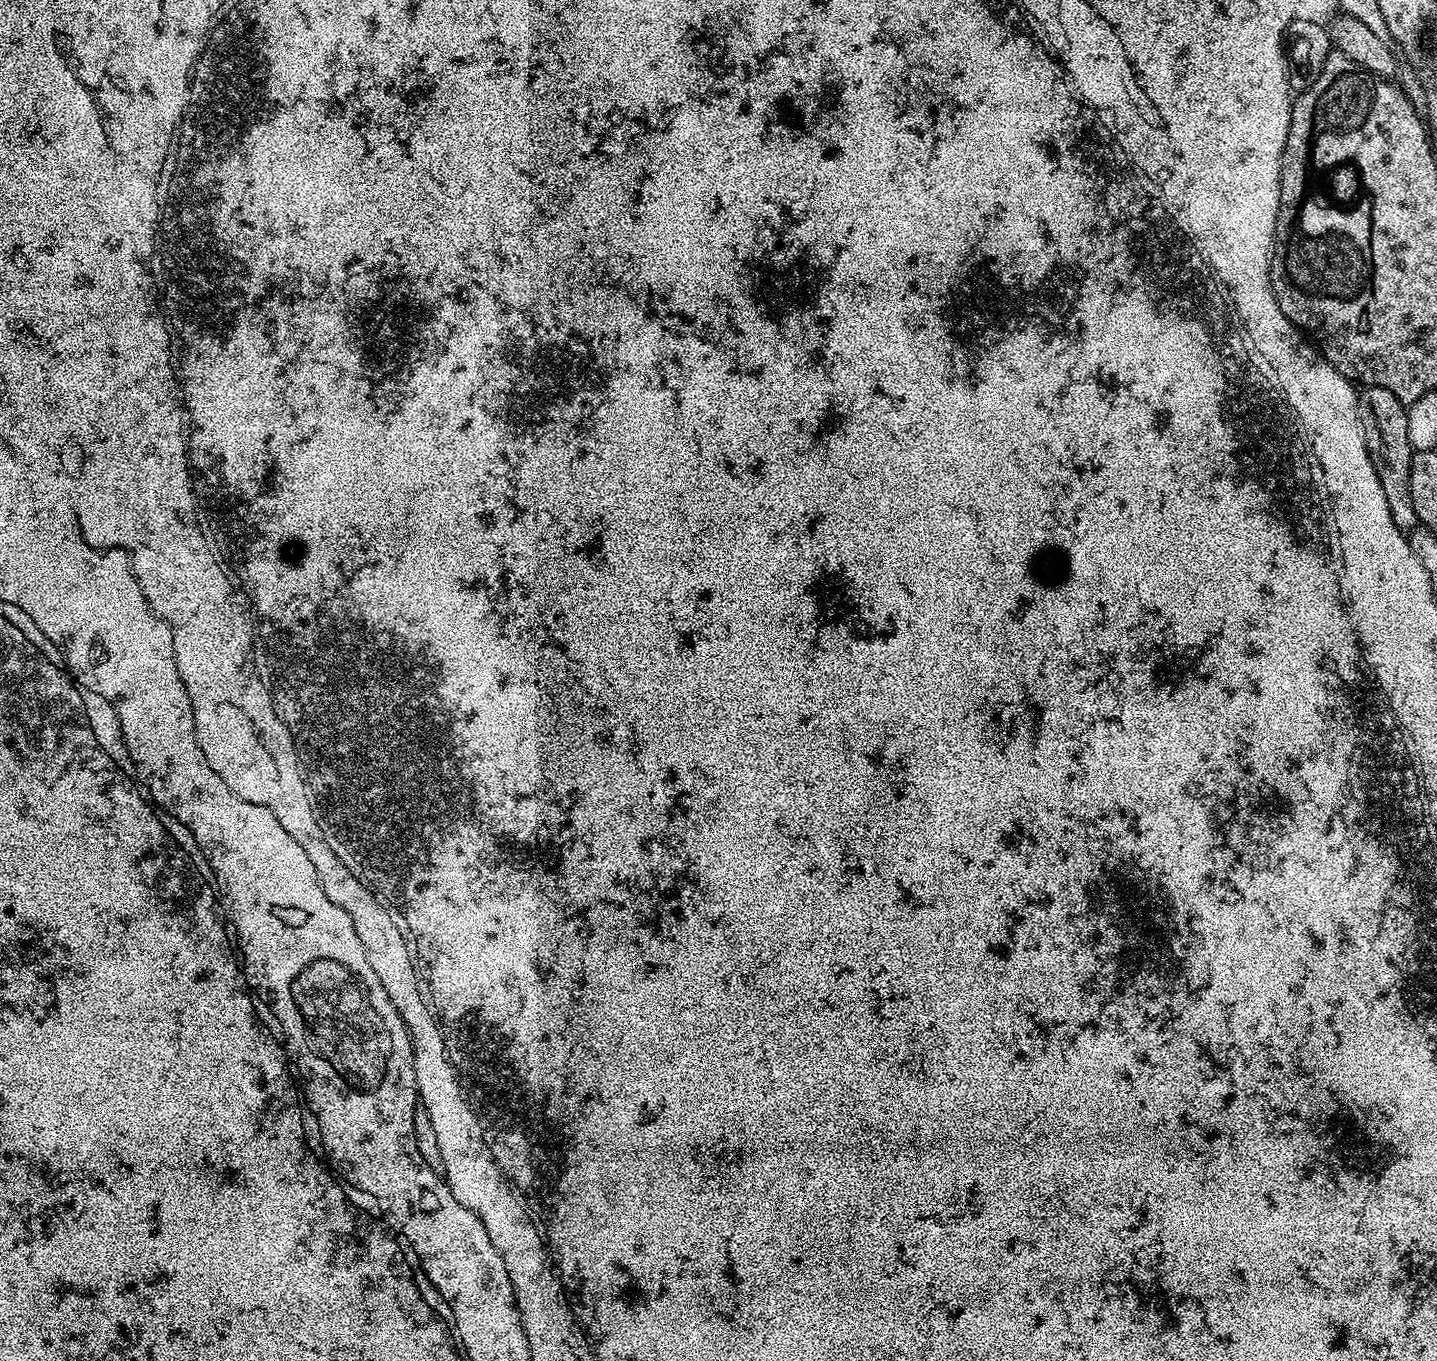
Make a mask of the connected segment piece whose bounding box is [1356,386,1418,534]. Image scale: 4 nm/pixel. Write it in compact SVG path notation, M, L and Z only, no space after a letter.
M1382 386L1361 387L1356 401L1368 453L1378 474L1378 482L1382 482L1386 506L1390 506L1390 518L1394 518L1394 526L1398 531L1407 534L1418 524L1414 501L1410 499L1410 462L1414 449L1410 442L1410 430L1406 430L1408 409L1402 401L1394 398L1394 394L1390 394L1390 390Z

